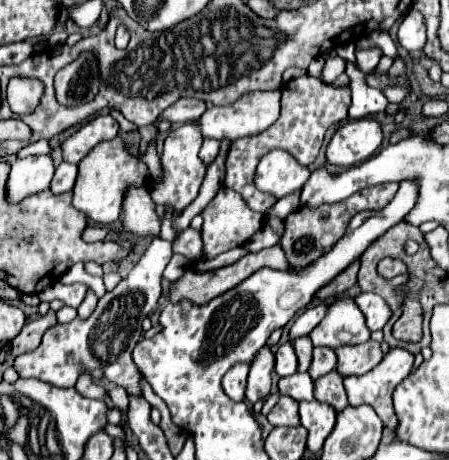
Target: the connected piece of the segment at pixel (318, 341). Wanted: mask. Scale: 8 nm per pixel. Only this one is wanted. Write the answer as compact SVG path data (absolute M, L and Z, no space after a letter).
M340 298L328 306L324 320L310 332L314 346L338 348L344 344L360 344L370 340L364 314L352 298Z

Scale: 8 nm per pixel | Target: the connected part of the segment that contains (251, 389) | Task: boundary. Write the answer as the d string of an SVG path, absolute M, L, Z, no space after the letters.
M262 348L256 360L250 364L248 386L246 386L246 402L256 404L258 400L268 398L270 394L270 374L274 370L274 354L270 348Z

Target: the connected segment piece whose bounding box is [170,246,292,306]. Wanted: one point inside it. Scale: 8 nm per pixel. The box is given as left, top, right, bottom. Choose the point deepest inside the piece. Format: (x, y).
(199, 288)

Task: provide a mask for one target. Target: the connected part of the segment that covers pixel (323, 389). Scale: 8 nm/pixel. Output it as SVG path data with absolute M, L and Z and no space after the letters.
M332 370L332 372L324 374L322 378L314 380L314 398L320 400L320 402L330 404L336 412L340 412L344 406L348 406L342 376Z

